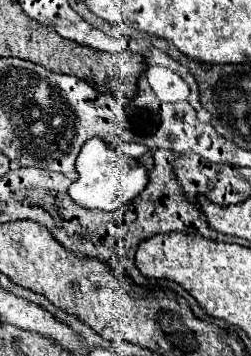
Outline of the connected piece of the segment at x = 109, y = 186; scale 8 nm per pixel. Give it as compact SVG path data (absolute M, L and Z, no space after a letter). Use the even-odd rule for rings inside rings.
M93 137L83 145L77 157L77 173L79 179L69 187L71 199L85 209L101 209L101 211L117 211L133 197L137 197L149 181L147 169L137 159L123 157L99 137Z

